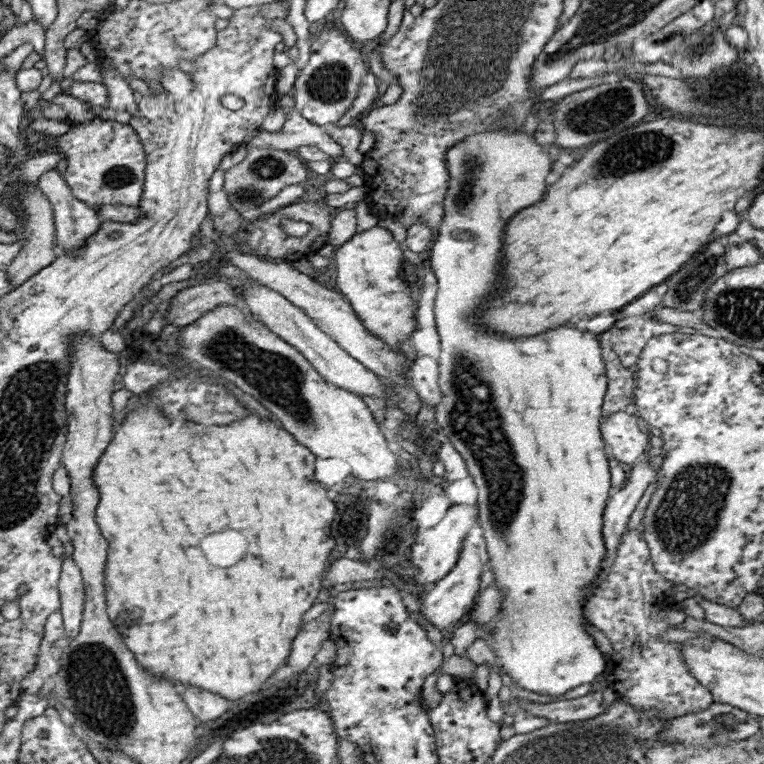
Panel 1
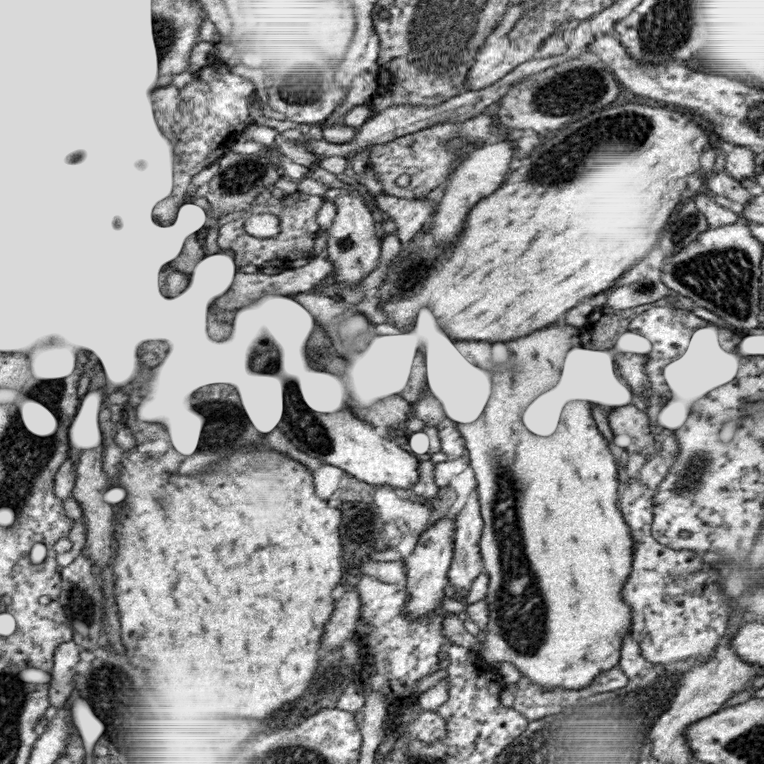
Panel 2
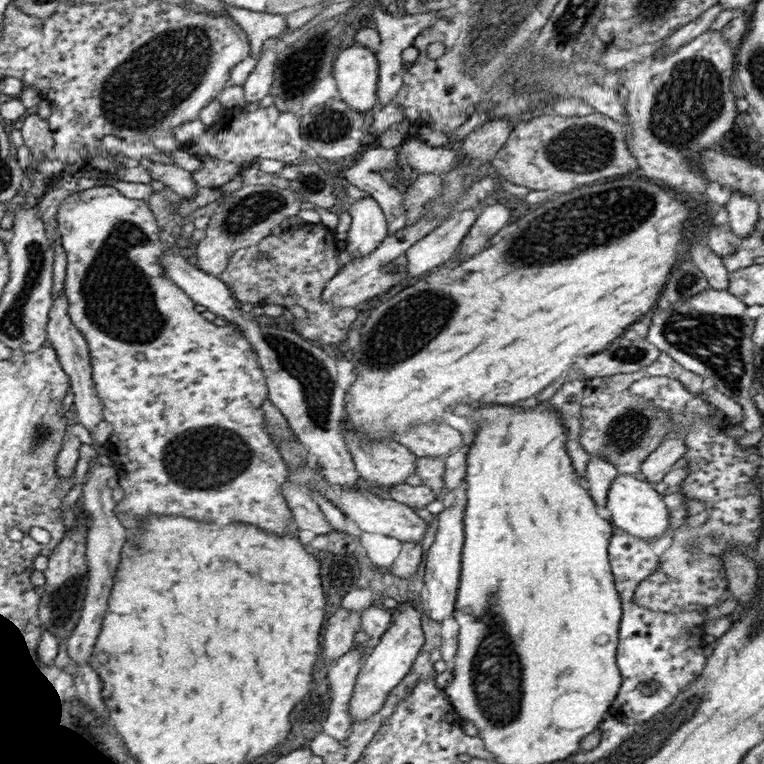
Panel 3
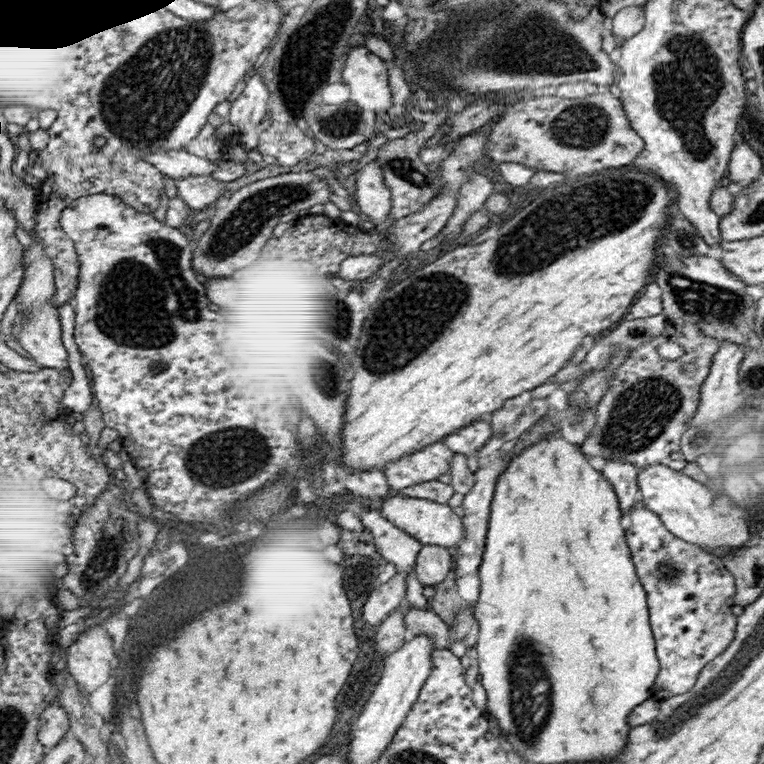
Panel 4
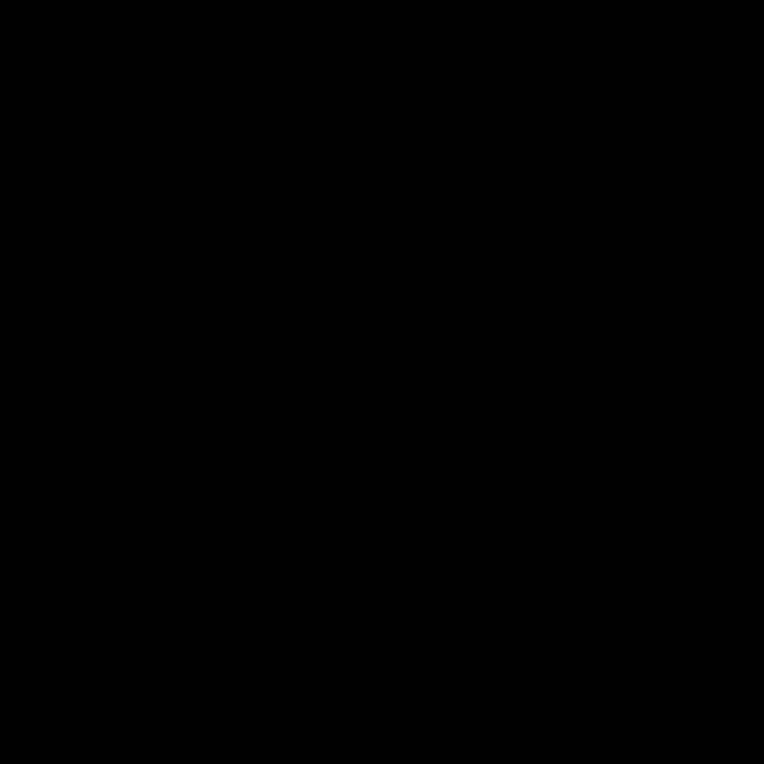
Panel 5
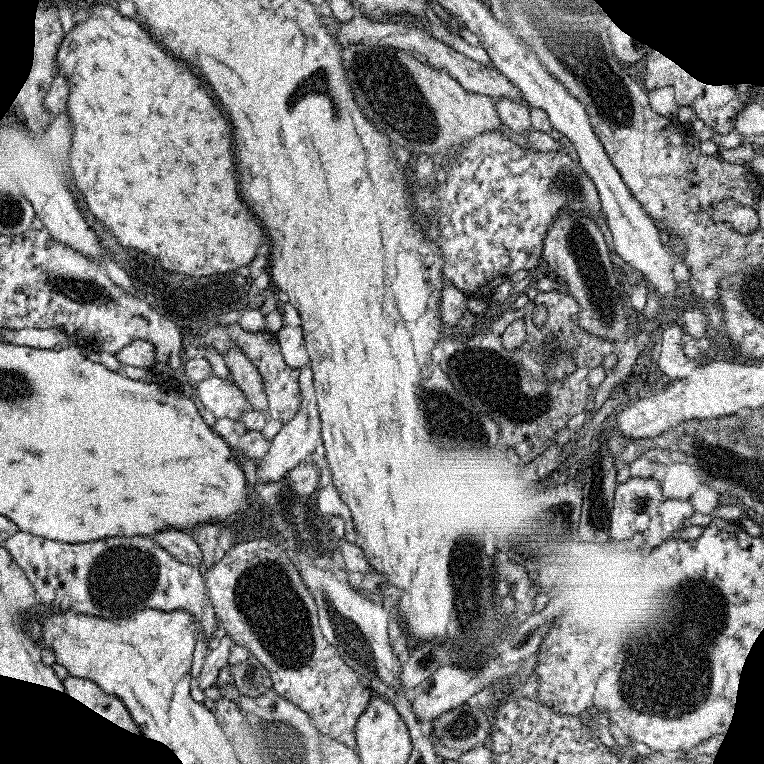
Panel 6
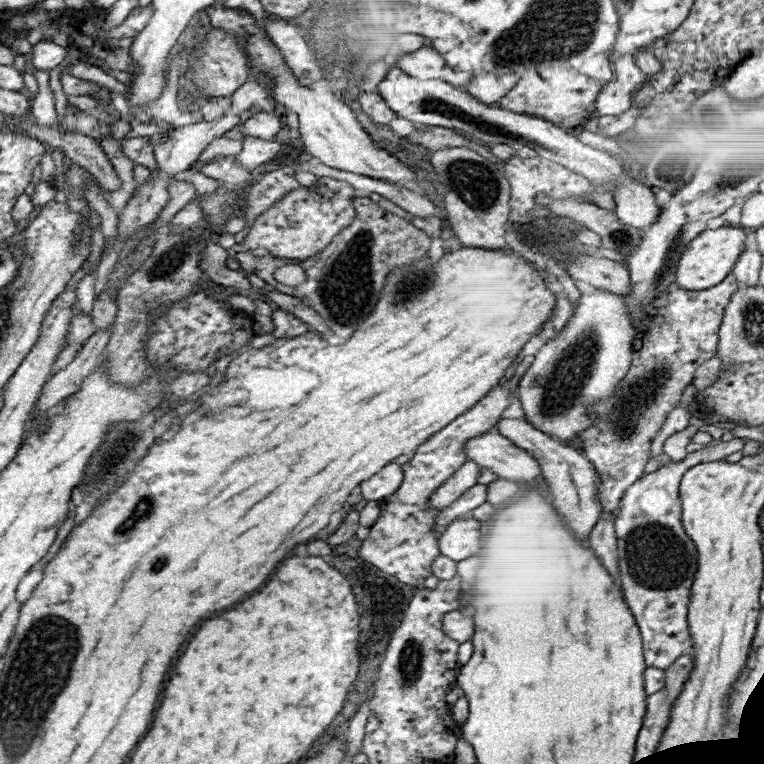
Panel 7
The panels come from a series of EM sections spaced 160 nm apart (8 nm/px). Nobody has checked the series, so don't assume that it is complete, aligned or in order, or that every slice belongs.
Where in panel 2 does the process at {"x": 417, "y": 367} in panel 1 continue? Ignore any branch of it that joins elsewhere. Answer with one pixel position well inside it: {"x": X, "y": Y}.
{"x": 431, "y": 408}

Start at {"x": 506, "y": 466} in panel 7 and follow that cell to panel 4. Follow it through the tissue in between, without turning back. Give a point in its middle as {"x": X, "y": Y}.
{"x": 425, "y": 465}

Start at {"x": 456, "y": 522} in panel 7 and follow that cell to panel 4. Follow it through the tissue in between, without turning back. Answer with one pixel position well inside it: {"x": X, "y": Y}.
{"x": 432, "y": 524}

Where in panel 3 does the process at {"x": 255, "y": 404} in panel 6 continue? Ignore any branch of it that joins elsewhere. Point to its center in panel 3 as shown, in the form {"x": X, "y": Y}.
{"x": 338, "y": 638}

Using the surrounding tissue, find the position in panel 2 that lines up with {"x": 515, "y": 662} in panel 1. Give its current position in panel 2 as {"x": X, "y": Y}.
{"x": 528, "y": 647}

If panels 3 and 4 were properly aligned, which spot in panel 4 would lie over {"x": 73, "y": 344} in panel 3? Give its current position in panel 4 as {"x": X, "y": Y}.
{"x": 87, "y": 349}

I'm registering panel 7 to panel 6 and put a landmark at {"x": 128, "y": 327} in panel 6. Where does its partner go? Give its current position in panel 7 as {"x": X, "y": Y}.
{"x": 420, "y": 639}

